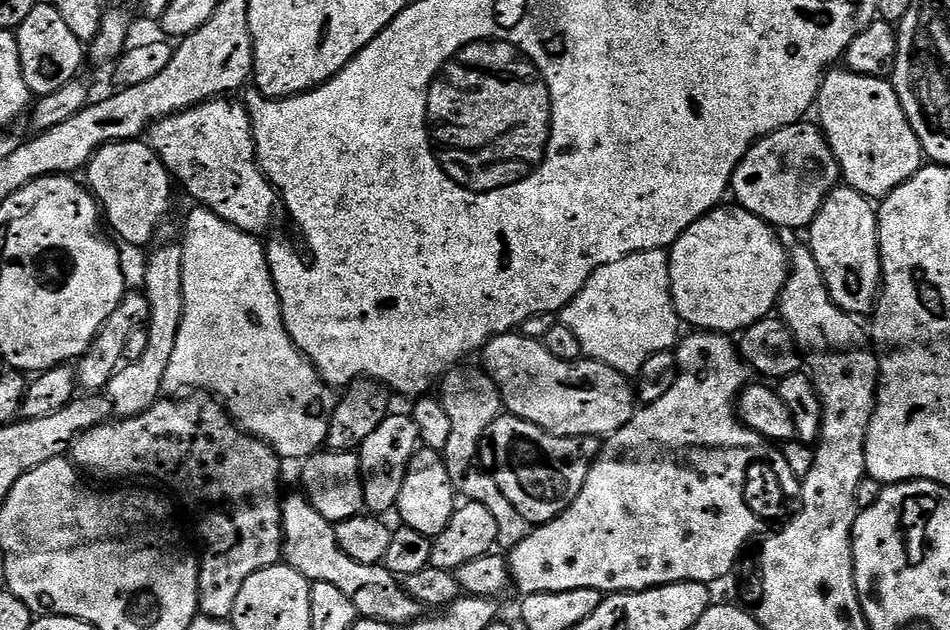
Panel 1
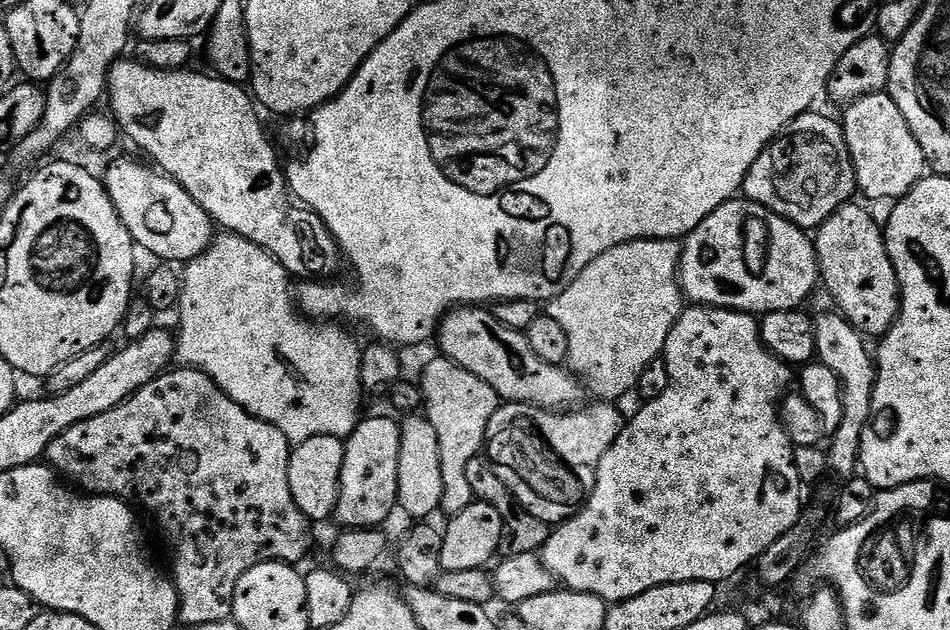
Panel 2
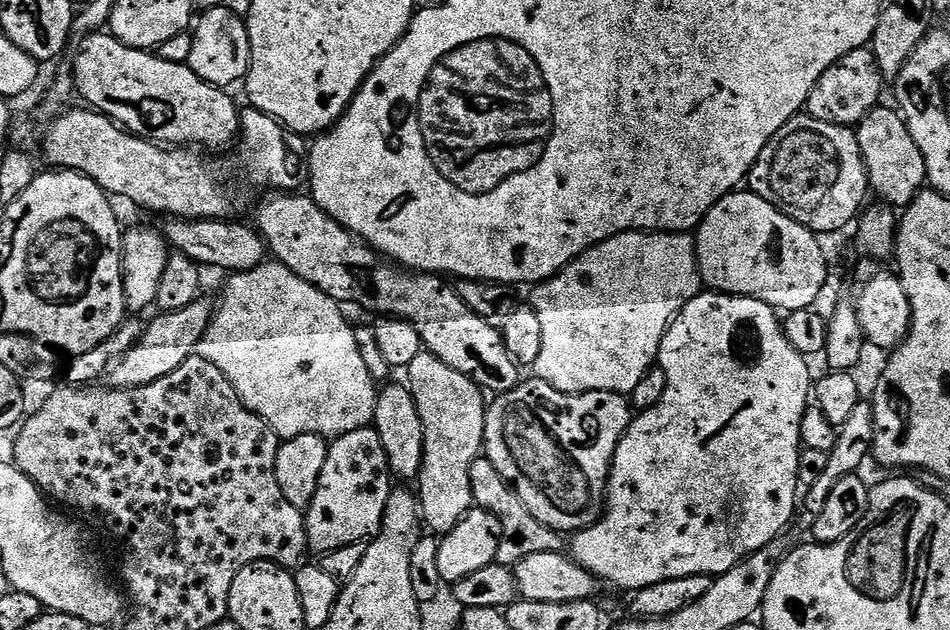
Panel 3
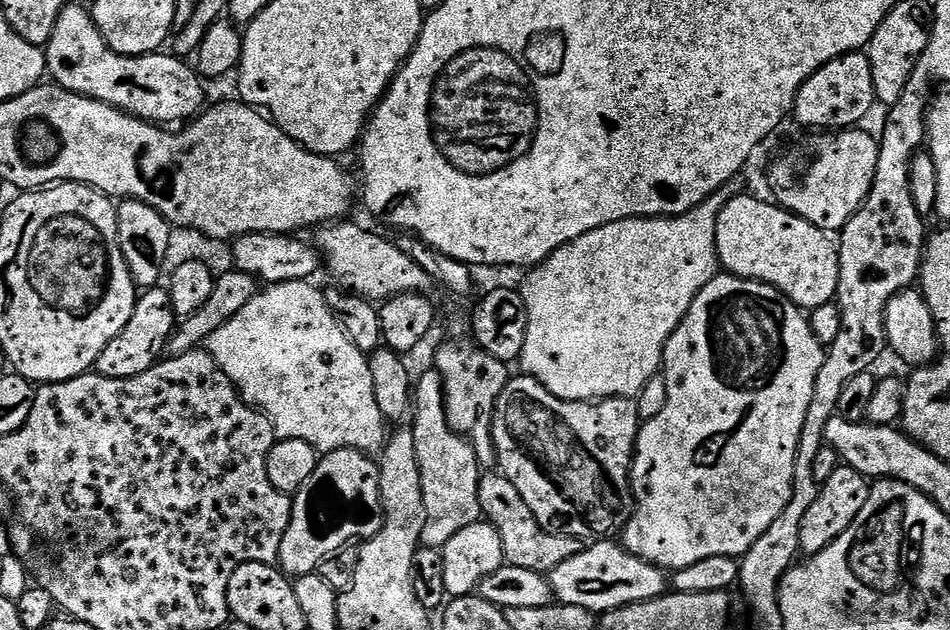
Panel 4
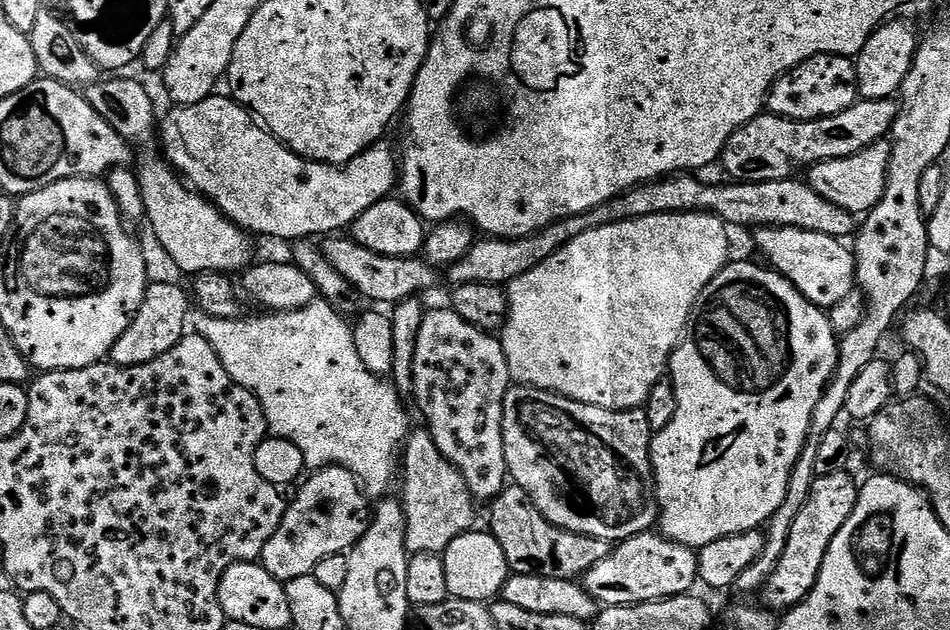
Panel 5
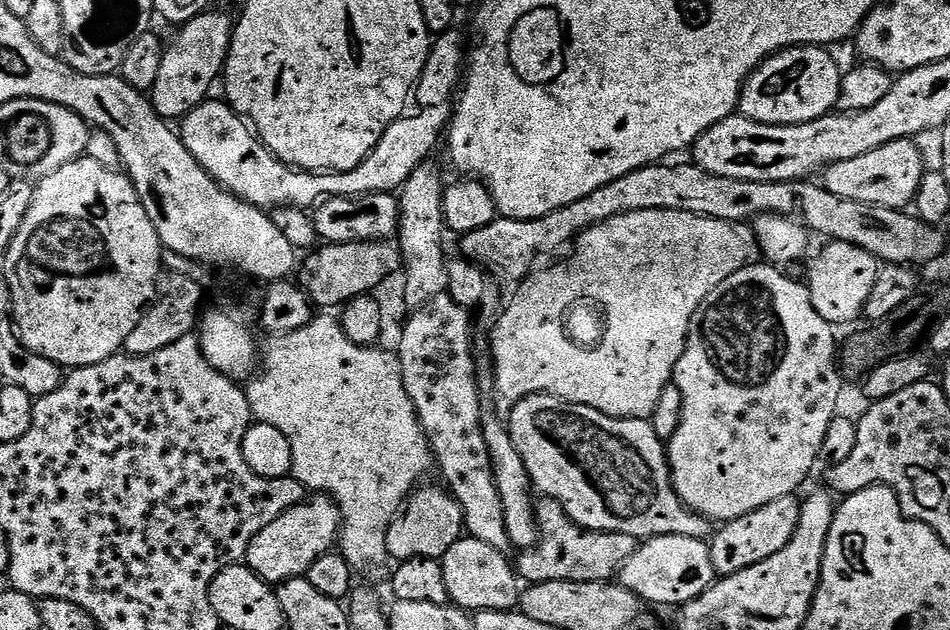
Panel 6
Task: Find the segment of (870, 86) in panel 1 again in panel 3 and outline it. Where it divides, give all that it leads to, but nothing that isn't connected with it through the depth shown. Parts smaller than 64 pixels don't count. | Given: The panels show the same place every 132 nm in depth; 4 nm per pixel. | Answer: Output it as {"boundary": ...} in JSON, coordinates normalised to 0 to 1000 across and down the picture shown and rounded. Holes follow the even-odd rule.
{"boundary":[[[924,168],[911,190],[905,192],[900,211],[914,271],[917,303],[921,310],[923,305],[932,325],[951,333],[974,297],[977,271],[971,238],[966,238],[966,225],[962,225],[951,183],[942,170],[931,170]]]}

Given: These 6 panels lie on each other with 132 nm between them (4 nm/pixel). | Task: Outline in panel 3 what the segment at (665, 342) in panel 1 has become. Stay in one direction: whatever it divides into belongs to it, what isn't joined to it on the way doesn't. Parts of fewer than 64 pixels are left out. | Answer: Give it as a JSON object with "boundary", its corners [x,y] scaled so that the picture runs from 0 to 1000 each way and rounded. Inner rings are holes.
{"boundary":[[[655,368],[651,375],[644,375],[641,381],[607,406],[601,413],[591,432],[581,438],[571,451],[565,451],[559,459],[560,476],[558,486],[571,505],[571,562],[566,573],[567,602],[575,605],[579,613],[586,616],[588,622],[651,622],[663,625],[672,606],[692,576],[697,537],[701,524],[707,514],[708,505],[721,489],[725,479],[736,470],[739,462],[737,443],[737,424],[733,414],[733,384],[727,373],[718,368]]]}

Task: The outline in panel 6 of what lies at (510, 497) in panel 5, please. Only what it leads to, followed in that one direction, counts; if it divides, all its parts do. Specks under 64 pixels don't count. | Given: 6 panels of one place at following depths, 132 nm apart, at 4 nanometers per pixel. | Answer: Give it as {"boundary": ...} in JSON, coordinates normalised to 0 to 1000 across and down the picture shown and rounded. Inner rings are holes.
{"boundary":[[[568,790],[563,795],[564,832],[568,838],[568,857],[561,870],[548,875],[542,884],[544,916],[557,929],[571,924],[613,924],[631,927],[640,924],[652,910],[656,895],[668,879],[669,852],[654,844],[626,844],[604,830],[594,814],[585,794]]]}

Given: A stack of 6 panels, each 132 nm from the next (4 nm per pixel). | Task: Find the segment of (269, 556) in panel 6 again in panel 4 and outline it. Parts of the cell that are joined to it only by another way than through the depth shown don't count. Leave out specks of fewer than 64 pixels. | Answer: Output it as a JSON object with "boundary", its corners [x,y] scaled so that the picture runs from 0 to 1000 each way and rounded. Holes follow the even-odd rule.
{"boundary":[[[357,711],[342,717],[334,729],[331,752],[309,783],[305,835],[297,854],[293,900],[300,914],[321,914],[336,903],[343,879],[352,879],[360,867],[389,856],[404,833],[402,784],[400,783],[400,738],[388,719],[375,711]]]}

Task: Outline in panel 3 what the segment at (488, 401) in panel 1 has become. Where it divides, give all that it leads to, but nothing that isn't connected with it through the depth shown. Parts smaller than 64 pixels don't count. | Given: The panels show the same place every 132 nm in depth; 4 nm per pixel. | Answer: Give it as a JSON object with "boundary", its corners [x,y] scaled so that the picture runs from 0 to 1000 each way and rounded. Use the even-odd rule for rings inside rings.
{"boundary":[[[449,556],[442,557],[440,568],[432,575],[427,597],[429,597],[427,614],[434,621],[436,644],[440,644],[440,663],[444,663],[446,684],[446,738],[442,743],[440,757],[442,817],[452,846],[466,848],[478,841],[478,835],[482,835],[482,829],[486,829],[488,817],[499,805],[495,778],[495,740],[506,729],[509,710],[511,624],[505,611],[499,608],[491,594],[482,594],[478,581],[469,581],[465,568]]]}

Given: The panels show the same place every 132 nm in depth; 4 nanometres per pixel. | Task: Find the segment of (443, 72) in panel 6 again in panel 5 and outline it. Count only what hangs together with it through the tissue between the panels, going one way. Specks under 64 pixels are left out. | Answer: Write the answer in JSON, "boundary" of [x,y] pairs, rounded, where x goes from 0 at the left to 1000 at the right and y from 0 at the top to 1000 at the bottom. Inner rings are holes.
{"boundary":[[[224,149],[213,162],[207,165],[196,165],[193,168],[182,170],[181,179],[177,186],[169,189],[166,197],[166,222],[173,227],[171,237],[172,246],[175,249],[178,260],[185,268],[186,275],[205,303],[209,305],[212,311],[216,311],[218,317],[222,317],[225,329],[238,344],[248,356],[252,362],[256,362],[262,371],[271,368],[274,375],[287,375],[291,381],[303,381],[302,384],[311,384],[313,381],[322,381],[325,378],[345,378],[351,371],[358,371],[361,365],[369,363],[371,354],[380,343],[385,340],[385,333],[389,333],[389,327],[394,327],[399,317],[409,316],[414,310],[415,300],[419,292],[419,248],[413,243],[413,235],[408,225],[401,225],[393,229],[392,233],[386,235],[381,244],[377,244],[366,260],[340,260],[334,254],[324,254],[320,248],[316,248],[312,241],[306,241],[301,229],[298,229],[294,219],[286,214],[277,197],[271,194],[265,179],[257,171],[254,165],[249,165],[247,159],[241,156],[239,151]]]}

